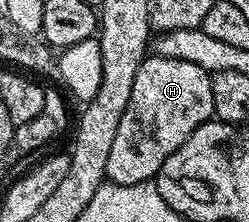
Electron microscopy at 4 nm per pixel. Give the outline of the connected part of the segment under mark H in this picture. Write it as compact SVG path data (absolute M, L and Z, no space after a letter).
M149 54L138 65L130 105L122 113L114 146L106 161L106 176L118 185L138 185L155 180L166 157L214 115L212 75L190 61L174 61L172 57Z

